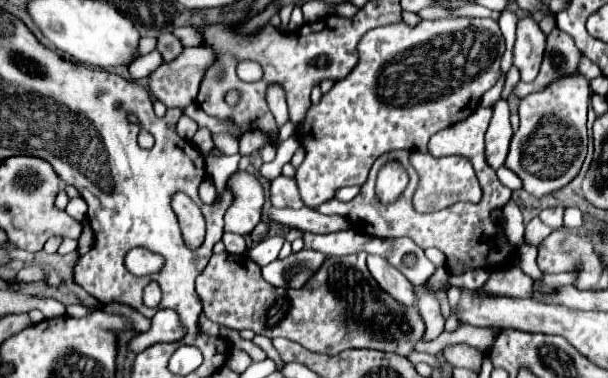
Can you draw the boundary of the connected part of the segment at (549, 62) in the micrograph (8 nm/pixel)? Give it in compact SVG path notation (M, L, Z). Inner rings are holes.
M555 27L547 35L547 49L545 49L543 65L541 65L537 79L531 83L517 83L513 89L513 95L523 99L525 95L531 95L535 91L543 91L549 85L549 81L557 79L559 75L575 73L579 57L581 57L581 53L577 51L573 39Z

